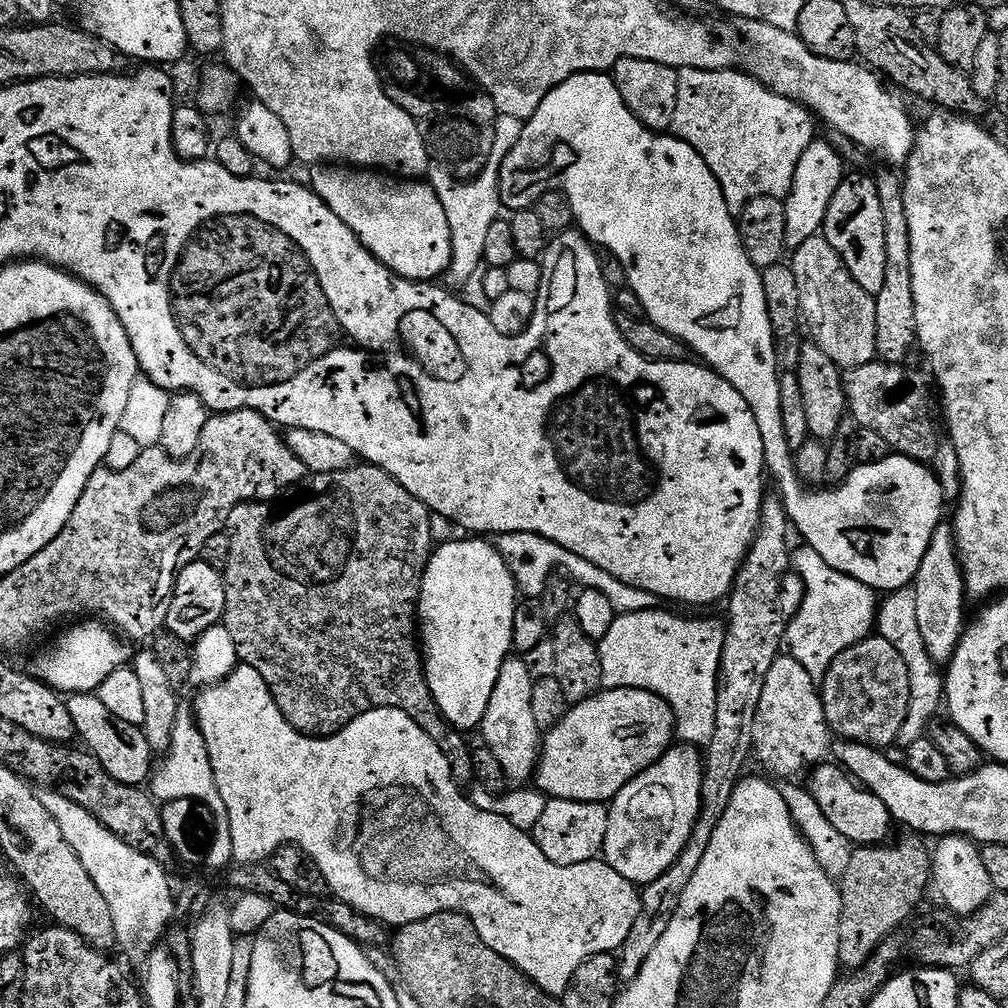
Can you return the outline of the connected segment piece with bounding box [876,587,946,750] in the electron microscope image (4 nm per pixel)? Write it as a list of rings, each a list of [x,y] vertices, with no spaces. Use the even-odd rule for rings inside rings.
[[[911,587],[901,588],[883,597],[878,608],[876,617],[876,628],[902,659],[906,662],[906,670],[910,670],[910,710],[906,710],[906,722],[902,722],[902,730],[898,730],[896,744],[903,749],[914,746],[914,742],[925,739],[933,727],[935,718],[946,704],[944,695],[945,673],[941,665],[930,658],[926,650],[926,642],[922,642],[922,633],[918,631],[918,606],[916,605],[916,594]],[[933,719],[933,720],[932,720]]]

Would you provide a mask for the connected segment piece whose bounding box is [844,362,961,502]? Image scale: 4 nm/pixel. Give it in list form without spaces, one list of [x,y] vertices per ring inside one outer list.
[[[873,362],[866,366],[847,369],[844,389],[848,399],[848,412],[860,428],[878,430],[886,438],[893,453],[908,456],[920,464],[929,465],[944,491],[948,502],[960,498],[960,463],[951,440],[942,431],[939,419],[932,420],[932,396],[924,384],[912,385],[904,380],[905,369],[898,364]]]

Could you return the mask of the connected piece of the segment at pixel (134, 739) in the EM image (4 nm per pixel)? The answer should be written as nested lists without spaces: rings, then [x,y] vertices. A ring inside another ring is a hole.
[[[74,692],[67,697],[70,718],[74,718],[76,736],[84,739],[83,747],[92,753],[98,762],[102,762],[102,770],[110,774],[110,778],[118,778],[126,786],[139,788],[149,783],[154,771],[154,753],[150,742],[146,742],[146,734],[139,724],[125,722],[110,714],[108,707],[102,703],[99,695],[91,692]]]

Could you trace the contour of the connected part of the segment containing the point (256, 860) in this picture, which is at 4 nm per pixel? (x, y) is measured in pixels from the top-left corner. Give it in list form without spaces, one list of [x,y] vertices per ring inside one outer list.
[[[237,663],[236,669],[229,676],[205,687],[203,691],[196,700],[194,719],[200,726],[200,733],[204,736],[210,754],[210,766],[214,770],[218,794],[222,794],[222,802],[228,811],[232,858],[235,863],[263,864],[285,844],[295,844],[308,854],[318,870],[322,870],[322,878],[326,878],[328,883],[328,892],[351,906],[354,912],[367,916],[370,920],[379,921],[385,926],[403,926],[422,918],[430,918],[439,912],[460,912],[470,918],[474,930],[478,930],[482,942],[486,942],[490,950],[502,954],[502,958],[506,958],[519,972],[529,976],[541,990],[557,998],[563,997],[564,991],[570,986],[574,970],[578,970],[578,966],[582,966],[586,958],[603,952],[619,953],[622,942],[626,942],[640,913],[640,892],[637,885],[622,878],[618,870],[614,870],[600,858],[582,862],[578,866],[558,866],[550,862],[550,858],[546,858],[546,854],[538,850],[531,835],[518,830],[514,822],[474,806],[465,793],[464,796],[460,793],[463,792],[461,785],[452,776],[446,754],[438,750],[434,738],[430,738],[430,734],[426,734],[426,730],[422,730],[422,726],[418,726],[418,722],[414,722],[414,718],[410,718],[402,710],[370,710],[351,721],[340,732],[317,738],[299,732],[290,722],[286,722],[266,682],[262,682],[262,674],[258,674],[254,666]]]

